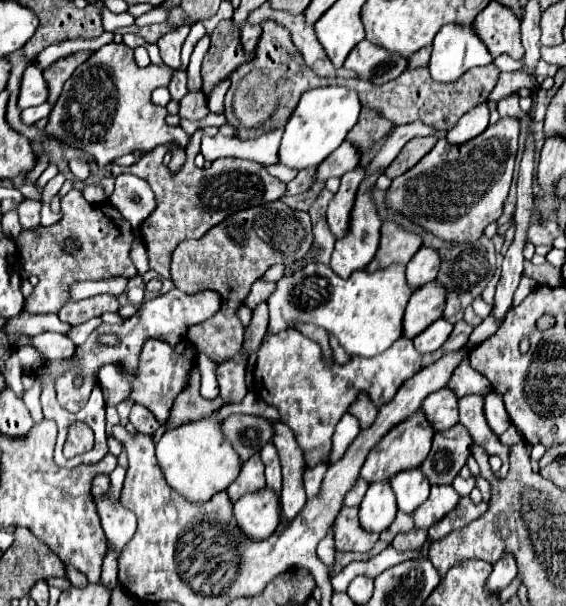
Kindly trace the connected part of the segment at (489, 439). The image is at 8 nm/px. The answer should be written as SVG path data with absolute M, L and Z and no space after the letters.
M463 396L459 398L459 416L461 424L469 430L475 444L483 446L489 456L499 456L503 462L507 462L509 446L499 442L497 434L491 434L491 428L487 426L487 420L483 418L483 396Z

